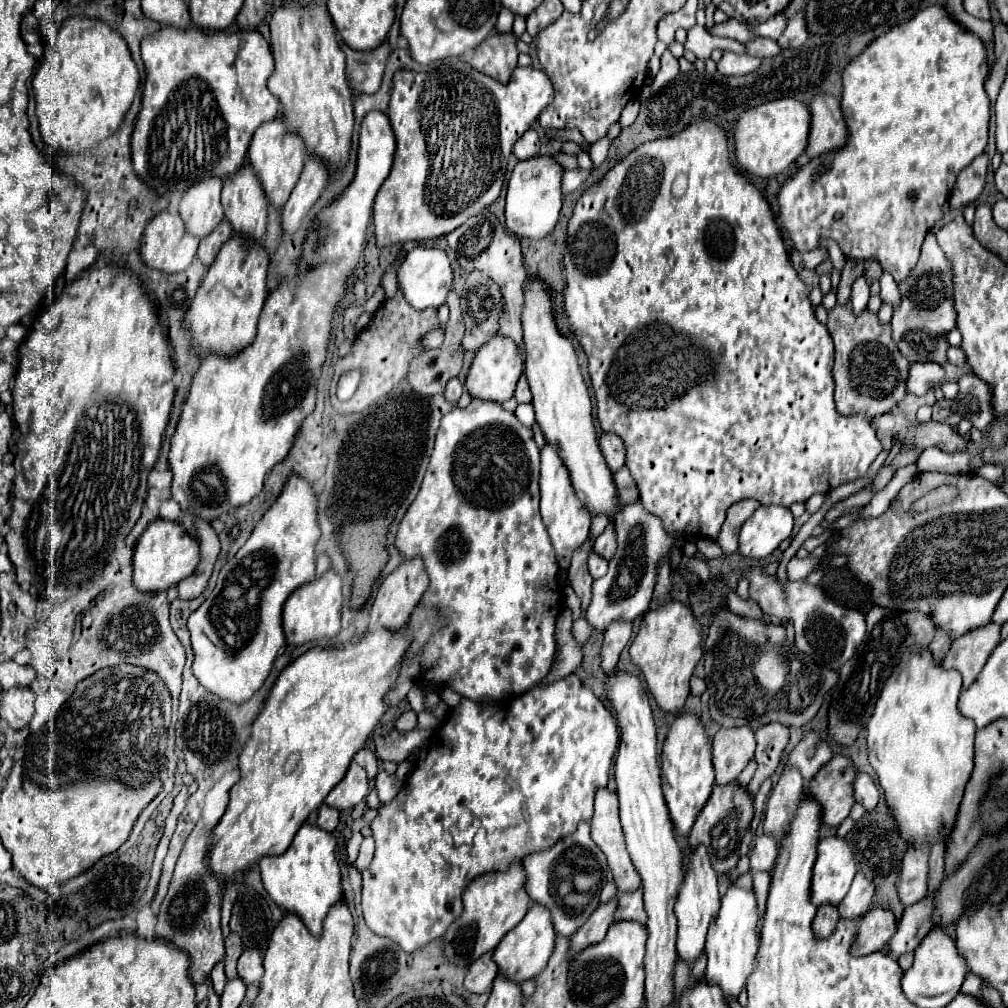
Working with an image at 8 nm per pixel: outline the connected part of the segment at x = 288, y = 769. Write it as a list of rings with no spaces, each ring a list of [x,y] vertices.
[[[408,627],[400,631],[376,629],[346,647],[312,647],[292,661],[276,679],[266,705],[252,723],[250,737],[240,753],[240,781],[230,789],[230,803],[220,823],[214,827],[214,843],[208,849],[212,871],[220,877],[232,877],[248,869],[264,855],[284,853],[306,817],[318,809],[328,791],[346,775],[354,755],[366,745],[372,731],[388,711],[386,695],[400,675],[400,657],[404,657],[412,635]]]

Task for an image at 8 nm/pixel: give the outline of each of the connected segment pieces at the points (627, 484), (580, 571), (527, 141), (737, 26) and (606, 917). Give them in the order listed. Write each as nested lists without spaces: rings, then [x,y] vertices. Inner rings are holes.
[[[624,467],[624,471],[614,475],[616,485],[618,485],[618,493],[620,493],[620,501],[628,503],[628,501],[636,501],[638,499],[638,487],[630,475],[630,471]]]
[[[588,537],[588,541],[574,551],[572,563],[568,569],[570,585],[576,591],[576,595],[582,599],[582,609],[588,607],[590,597],[592,597],[592,577],[590,577],[588,567],[586,567],[586,559],[588,559],[590,551],[592,551],[592,545],[590,545],[590,537]]]
[[[534,129],[526,131],[526,133],[516,141],[516,145],[514,145],[514,153],[516,153],[518,159],[534,157],[534,155],[538,155],[538,151],[540,151],[540,139],[538,139],[538,135],[536,135]]]
[[[728,19],[726,23],[720,23],[720,25],[714,25],[712,29],[712,35],[718,35],[718,37],[728,37],[728,39],[734,39],[742,45],[750,43],[752,39],[756,39],[758,35],[742,21],[736,21],[736,19]]]
[[[618,893],[616,897],[612,897],[608,903],[600,903],[600,905],[596,907],[596,911],[592,913],[592,917],[584,923],[584,927],[580,927],[580,931],[576,931],[576,935],[572,935],[572,939],[570,939],[570,955],[576,955],[576,951],[582,951],[584,947],[588,947],[588,945],[592,945],[592,943],[604,939],[604,935],[606,935],[610,923],[614,921],[614,911],[616,911],[616,907],[618,907],[618,897],[620,897],[620,893]]]

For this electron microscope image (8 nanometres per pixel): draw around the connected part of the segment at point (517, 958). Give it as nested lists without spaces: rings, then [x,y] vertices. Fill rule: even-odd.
[[[534,903],[528,909],[526,917],[512,931],[508,931],[504,935],[504,939],[498,943],[498,947],[494,949],[494,961],[500,967],[500,973],[516,983],[534,979],[546,967],[546,963],[554,951],[554,939],[556,939],[556,933],[552,927],[550,911],[544,905]]]

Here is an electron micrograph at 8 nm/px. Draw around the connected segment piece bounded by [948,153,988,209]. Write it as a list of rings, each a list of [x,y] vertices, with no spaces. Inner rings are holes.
[[[982,153],[958,174],[952,197],[948,201],[950,207],[962,209],[966,203],[976,201],[980,197],[982,187],[984,187],[986,169],[988,169],[988,155]]]

